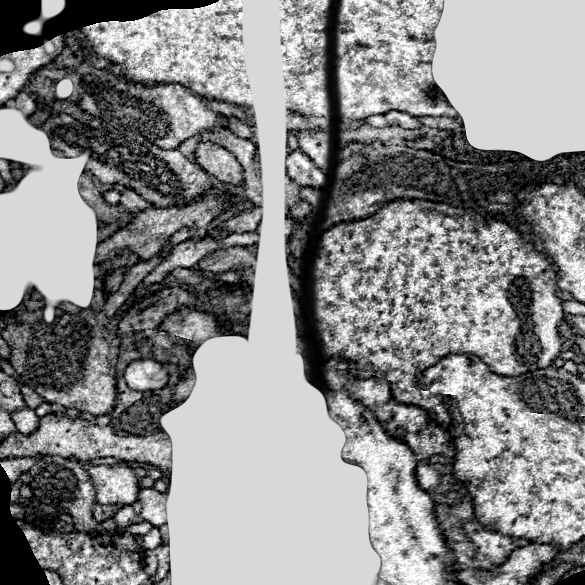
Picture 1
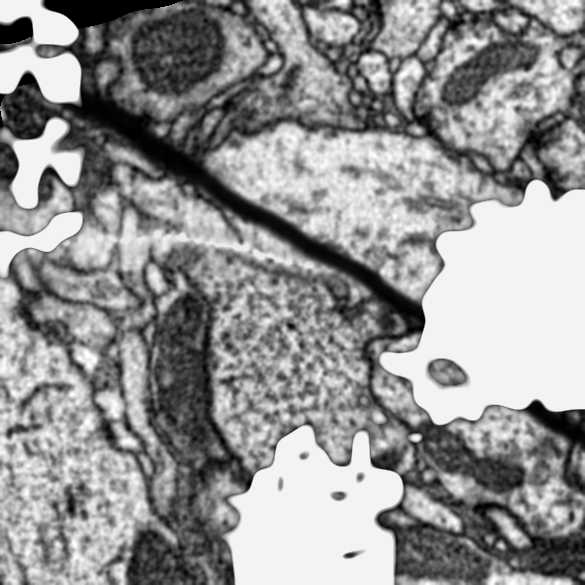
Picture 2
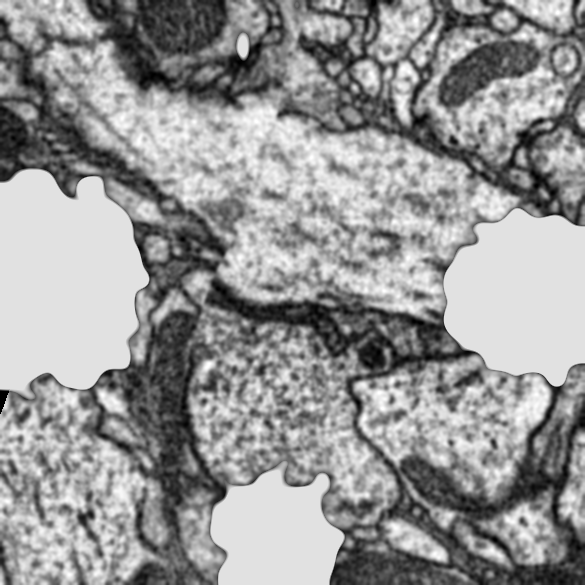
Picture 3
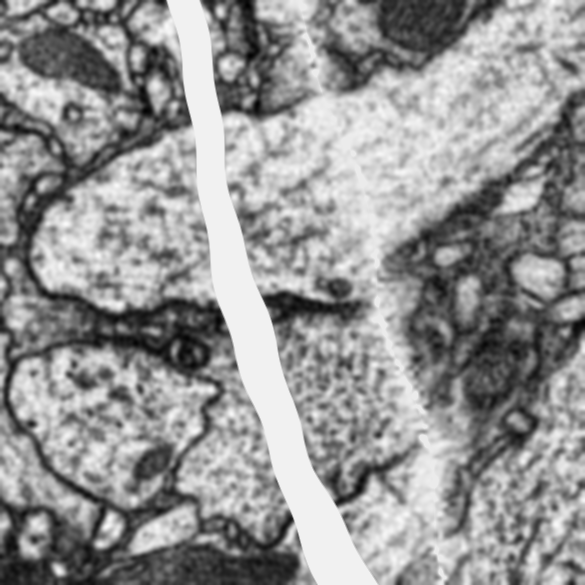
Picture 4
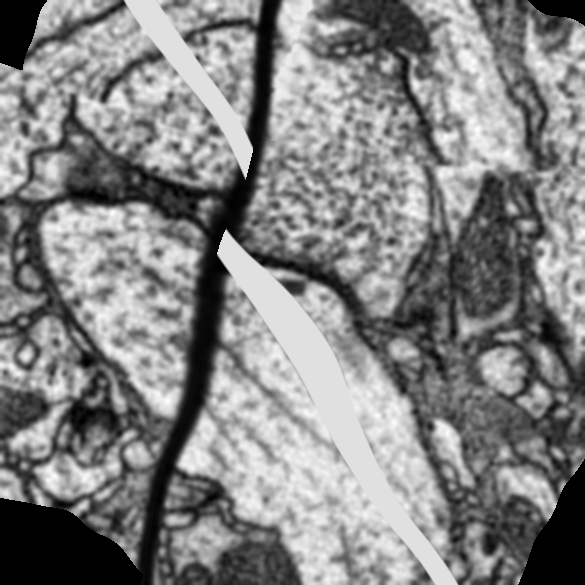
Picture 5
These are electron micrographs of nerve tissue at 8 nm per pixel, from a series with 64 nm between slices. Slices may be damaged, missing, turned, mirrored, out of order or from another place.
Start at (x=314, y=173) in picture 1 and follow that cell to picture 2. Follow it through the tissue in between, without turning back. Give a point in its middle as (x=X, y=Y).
(x=104, y=287)

